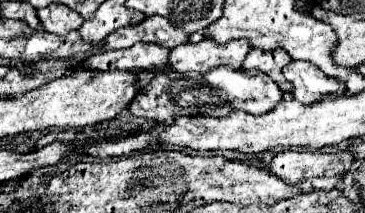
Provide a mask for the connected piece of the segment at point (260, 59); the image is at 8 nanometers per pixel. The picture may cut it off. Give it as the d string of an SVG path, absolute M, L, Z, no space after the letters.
M252 49L248 57L244 59L244 69L258 69L266 73L284 93L292 91L292 83L284 79L282 67L288 65L292 59L284 49L272 49L272 51L262 51L262 49Z

